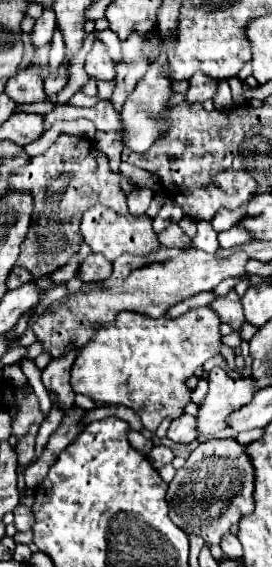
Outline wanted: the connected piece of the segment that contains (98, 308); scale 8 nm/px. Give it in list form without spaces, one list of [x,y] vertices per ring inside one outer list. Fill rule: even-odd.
[[[197,248],[171,250],[169,258],[165,258],[163,262],[133,270],[121,286],[97,288],[93,292],[75,292],[67,294],[63,300],[53,302],[33,324],[35,340],[43,344],[43,350],[49,352],[51,358],[61,358],[61,354],[67,354],[69,348],[85,346],[93,336],[93,328],[99,324],[111,324],[119,312],[129,310],[151,318],[159,318],[181,300],[205,290],[213,290],[225,278],[243,274],[245,262],[247,256],[243,252],[237,252],[227,260],[219,260],[213,254],[207,254]]]

